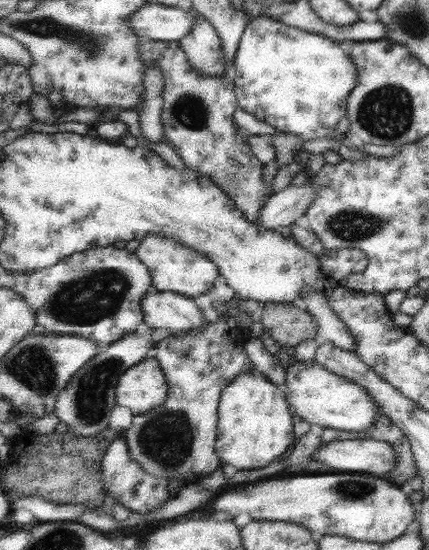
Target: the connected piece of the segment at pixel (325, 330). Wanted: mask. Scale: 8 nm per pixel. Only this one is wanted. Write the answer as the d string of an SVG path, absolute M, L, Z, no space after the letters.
M307 288L299 298L307 304L307 314L315 322L317 336L313 340L317 342L317 346L333 344L339 350L347 350L347 352L355 350L353 336L349 336L349 332L343 326L343 322L329 308L329 304L325 300L325 294L321 290L309 290Z

